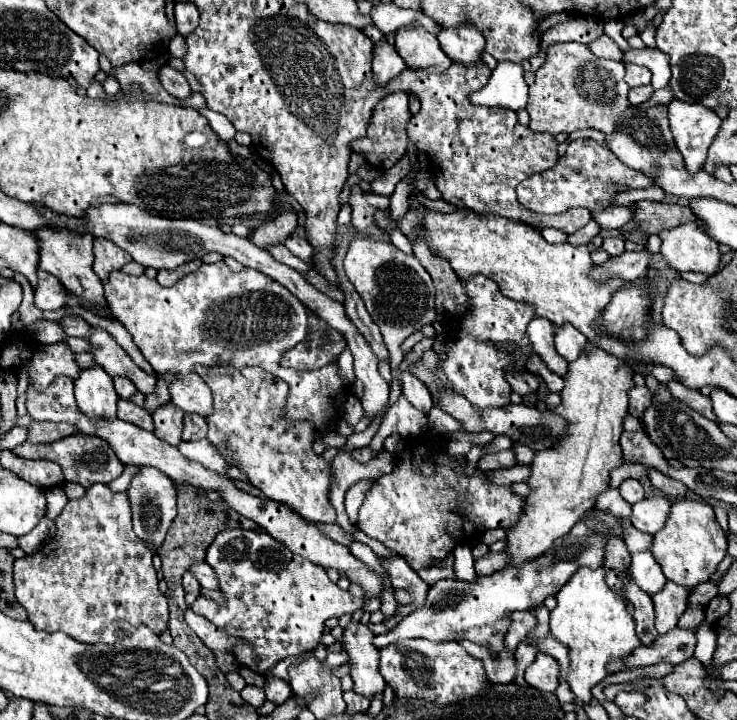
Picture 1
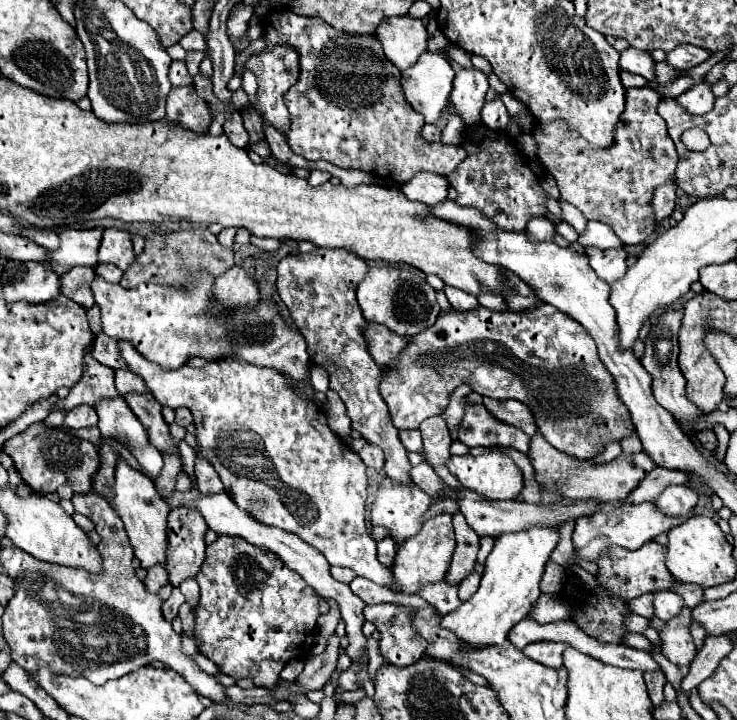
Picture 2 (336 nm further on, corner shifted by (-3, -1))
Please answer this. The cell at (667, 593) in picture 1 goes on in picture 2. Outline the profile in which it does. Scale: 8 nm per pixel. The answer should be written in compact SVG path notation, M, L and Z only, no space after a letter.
M683 608L681 614L677 614L677 618L671 618L663 626L663 630L659 630L663 654L675 664L691 664L695 658L695 644L689 634L691 622L691 610Z

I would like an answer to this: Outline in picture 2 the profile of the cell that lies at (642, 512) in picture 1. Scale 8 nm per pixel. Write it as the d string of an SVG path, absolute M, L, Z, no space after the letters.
M669 486L657 500L655 506L665 516L689 516L697 504L697 494L687 486Z

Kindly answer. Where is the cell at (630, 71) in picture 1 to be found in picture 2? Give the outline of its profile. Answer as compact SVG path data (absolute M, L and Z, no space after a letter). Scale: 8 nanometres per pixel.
M621 70L621 82L625 88L633 88L633 86L645 86L647 80L641 78L639 74L633 74L633 72L625 72Z

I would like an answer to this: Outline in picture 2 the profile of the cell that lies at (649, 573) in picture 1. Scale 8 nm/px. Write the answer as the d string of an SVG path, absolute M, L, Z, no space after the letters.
M657 592L653 598L653 608L655 608L655 616L667 622L681 612L683 600L675 592Z

